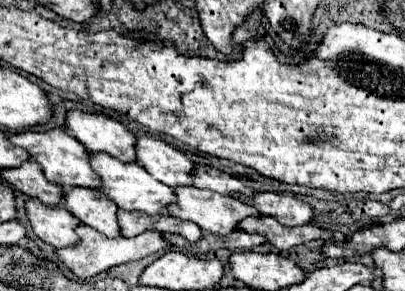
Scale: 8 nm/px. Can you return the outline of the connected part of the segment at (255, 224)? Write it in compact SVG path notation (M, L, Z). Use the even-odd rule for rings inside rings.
M249 216L239 222L239 228L245 232L257 232L265 236L267 242L279 250L289 250L291 246L323 238L323 230L317 230L317 226L313 224L301 224L301 226L287 228L287 226L281 226L271 216Z

